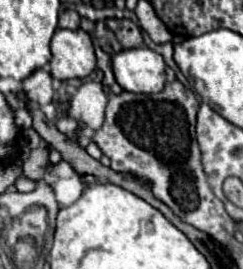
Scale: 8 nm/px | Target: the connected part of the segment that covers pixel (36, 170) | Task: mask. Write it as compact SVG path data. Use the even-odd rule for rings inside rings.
M38 146L34 150L30 150L30 156L24 160L24 176L38 182L44 178L44 172L46 172L46 166L48 166L48 148L46 146Z

